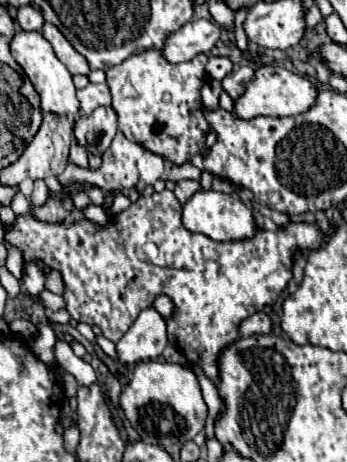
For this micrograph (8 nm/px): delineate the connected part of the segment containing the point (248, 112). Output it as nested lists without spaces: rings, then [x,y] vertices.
[[[261,66],[257,72],[255,72],[255,80],[247,86],[245,94],[241,98],[235,100],[235,110],[233,114],[239,116],[239,118],[255,118],[255,116],[297,116],[305,110],[309,110],[313,106],[313,102],[317,102],[317,94],[319,94],[319,88],[307,78],[307,76],[301,76],[301,74],[295,74],[295,72],[289,72],[281,66]]]

